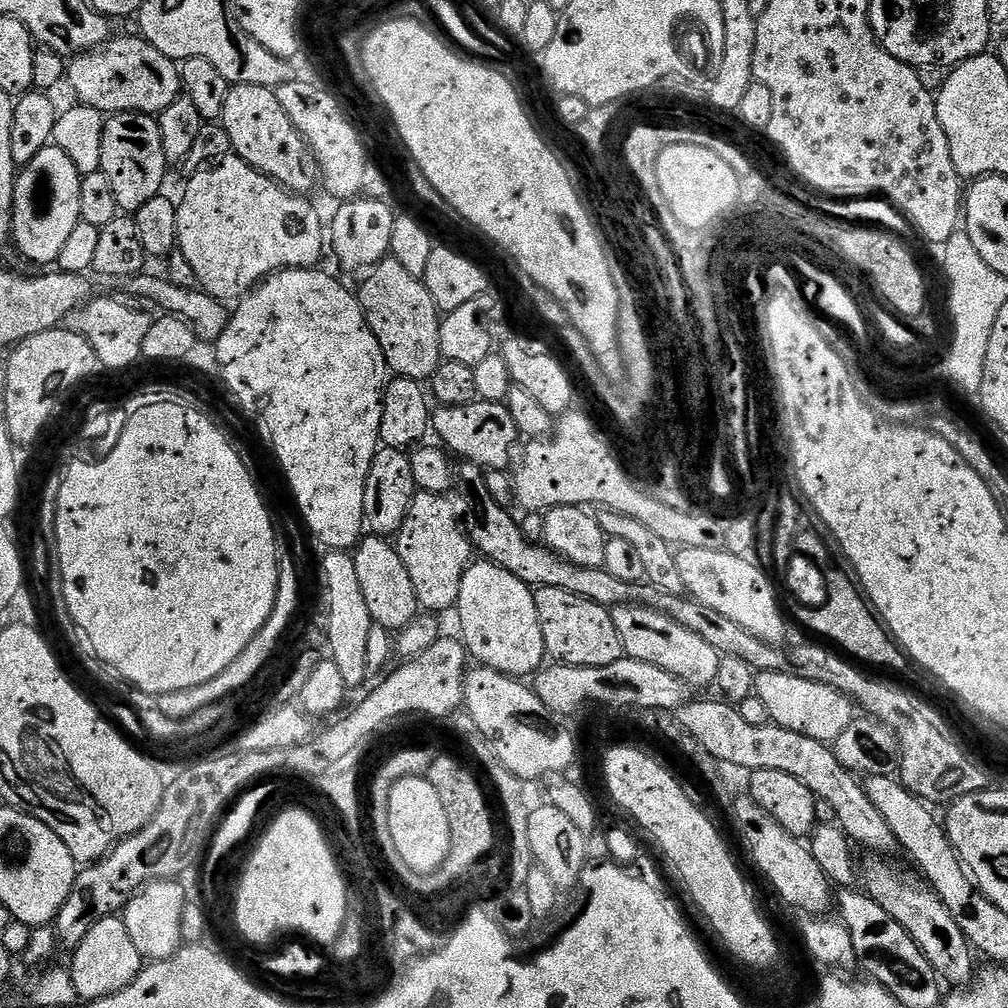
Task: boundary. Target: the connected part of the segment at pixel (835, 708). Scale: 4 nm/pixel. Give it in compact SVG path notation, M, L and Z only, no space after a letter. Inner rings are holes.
M789 671L760 672L756 677L754 694L762 698L766 710L770 710L772 723L786 730L794 730L794 734L806 734L806 738L821 740L827 745L835 742L842 730L846 730L846 726L850 726L858 716L854 701L834 686L807 680Z

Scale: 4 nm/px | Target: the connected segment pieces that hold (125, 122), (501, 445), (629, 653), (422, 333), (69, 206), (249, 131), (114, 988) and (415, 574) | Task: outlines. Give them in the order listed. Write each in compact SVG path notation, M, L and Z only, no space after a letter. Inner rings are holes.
M117 112L109 115L104 121L104 133L101 138L101 166L99 171L110 178L110 186L114 189L114 198L118 202L120 212L135 214L139 208L146 206L150 198L161 195L164 179L168 176L170 165L166 158L166 150L162 150L162 130L156 116L148 116L144 112Z
M479 398L466 406L440 406L431 413L430 428L453 457L464 456L467 463L485 470L504 470L512 460L518 433L510 410L503 403L491 404Z
M622 604L619 608L611 609L611 613L614 626L618 630L618 638L624 647L624 656L627 659L650 662L650 666L658 666L662 670L674 674L693 689L704 688L707 684L710 686L716 684L721 655L714 650L714 646L710 646L710 642L706 642L698 634L694 634L694 630L686 630L686 626L674 622L674 618L667 616L659 608L646 608L642 604Z
M391 258L381 260L364 278L364 285L358 288L358 299L374 338L378 338L378 346L382 346L389 369L396 376L427 381L442 363L442 313L434 298L430 298L430 290L426 290L421 277L409 274L397 260Z
M55 146L38 150L36 157L19 169L14 186L11 239L14 244L16 240L17 250L30 263L52 266L59 261L62 245L81 222L81 179L75 163Z
M245 84L231 85L226 94L222 123L226 134L230 134L232 152L251 168L256 168L277 184L283 184L293 194L308 194L315 184L317 187L318 169L312 149L294 122L290 122L286 110L278 106L273 89Z
M119 915L102 918L102 922L98 922L94 930L86 934L86 938L82 938L82 942L71 956L70 971L74 986L77 988L79 999L84 1002L106 998L110 994L126 990L126 986L130 986L130 982L138 978L146 963L144 957L140 956L134 947L134 942Z
M417 491L394 537L394 547L402 558L402 566L406 566L410 582L414 582L416 603L428 614L455 609L464 572L474 560L472 542L462 527L457 505L452 505L448 499L447 495L438 492Z

